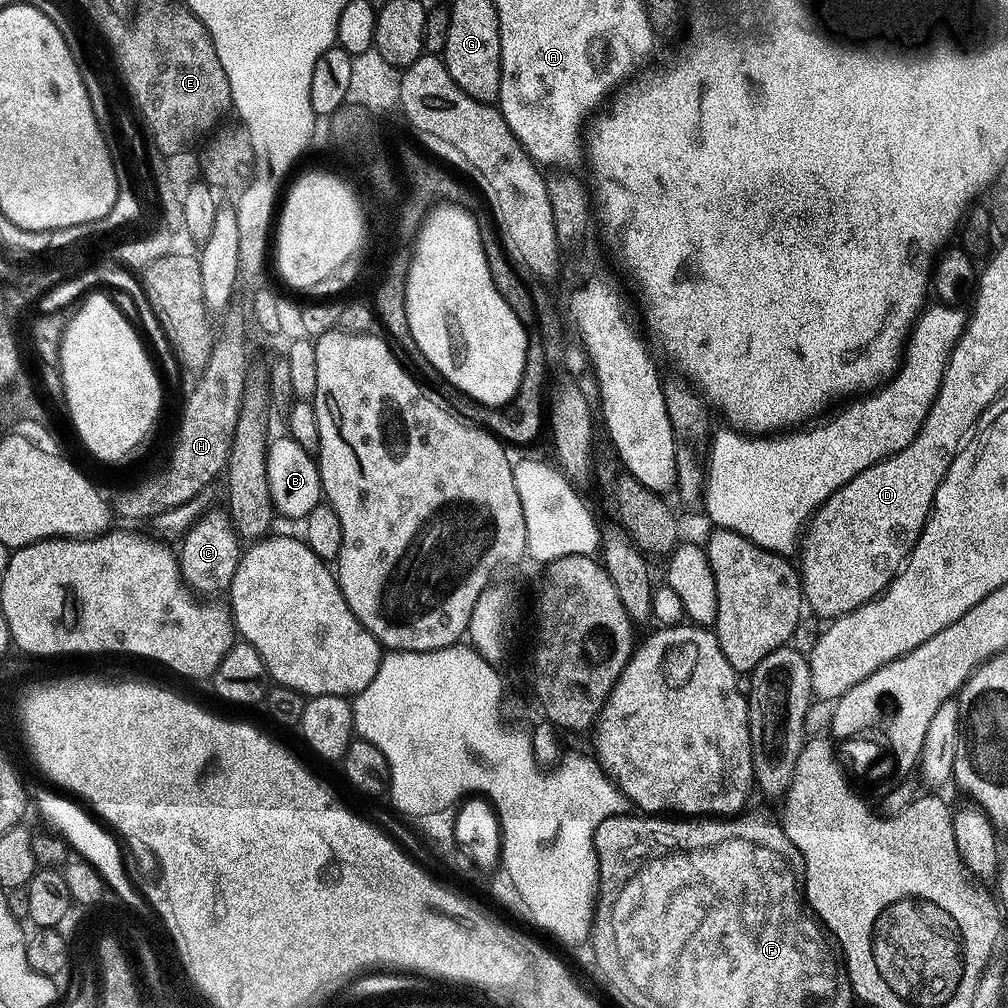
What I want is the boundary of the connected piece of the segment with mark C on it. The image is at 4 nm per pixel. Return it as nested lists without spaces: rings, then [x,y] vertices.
[[[208,510],[197,520],[189,532],[184,533],[179,541],[180,575],[193,592],[212,598],[215,597],[212,596],[215,592],[227,593],[241,555],[242,542],[232,528],[232,520],[228,517],[227,511],[212,512],[212,510]]]

